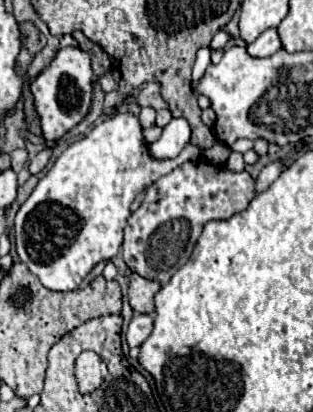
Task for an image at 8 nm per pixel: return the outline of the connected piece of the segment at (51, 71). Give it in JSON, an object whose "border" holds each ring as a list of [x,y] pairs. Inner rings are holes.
{"border":[[[61,47],[51,63],[37,75],[37,79],[31,85],[31,93],[35,97],[35,111],[41,119],[43,137],[47,141],[63,137],[69,129],[73,129],[91,107],[91,57],[87,51],[79,47]]]}

